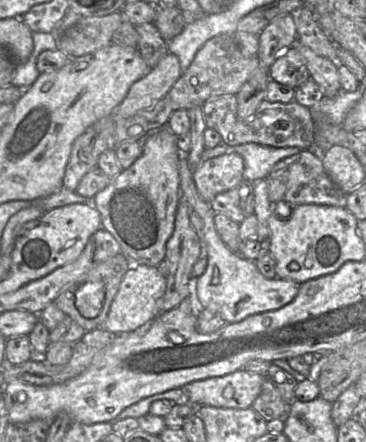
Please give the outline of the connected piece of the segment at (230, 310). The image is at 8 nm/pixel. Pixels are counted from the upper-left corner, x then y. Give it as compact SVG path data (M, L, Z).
M180 153L179 160L181 198L187 201L191 212L193 211L201 217L203 221L202 236L207 246L206 270L195 281L200 309L217 310L227 323L236 323L251 315L278 310L291 303L297 296L301 284L290 279L265 278L257 269L255 261L234 253L223 242L215 227L215 213L210 204L199 195L186 155L187 153Z

